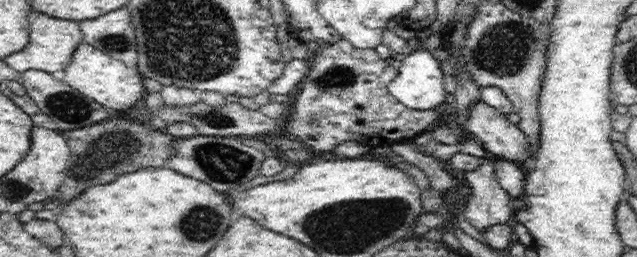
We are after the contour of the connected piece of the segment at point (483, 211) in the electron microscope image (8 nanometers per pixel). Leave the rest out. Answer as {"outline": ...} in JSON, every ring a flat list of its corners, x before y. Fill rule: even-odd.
{"outline":[[490,155,483,157,482,163,473,172,467,171,464,174,464,178,469,184,469,195,464,201,462,216,480,232,494,224,506,223,514,211,511,204,512,199,500,185,490,157]]}

